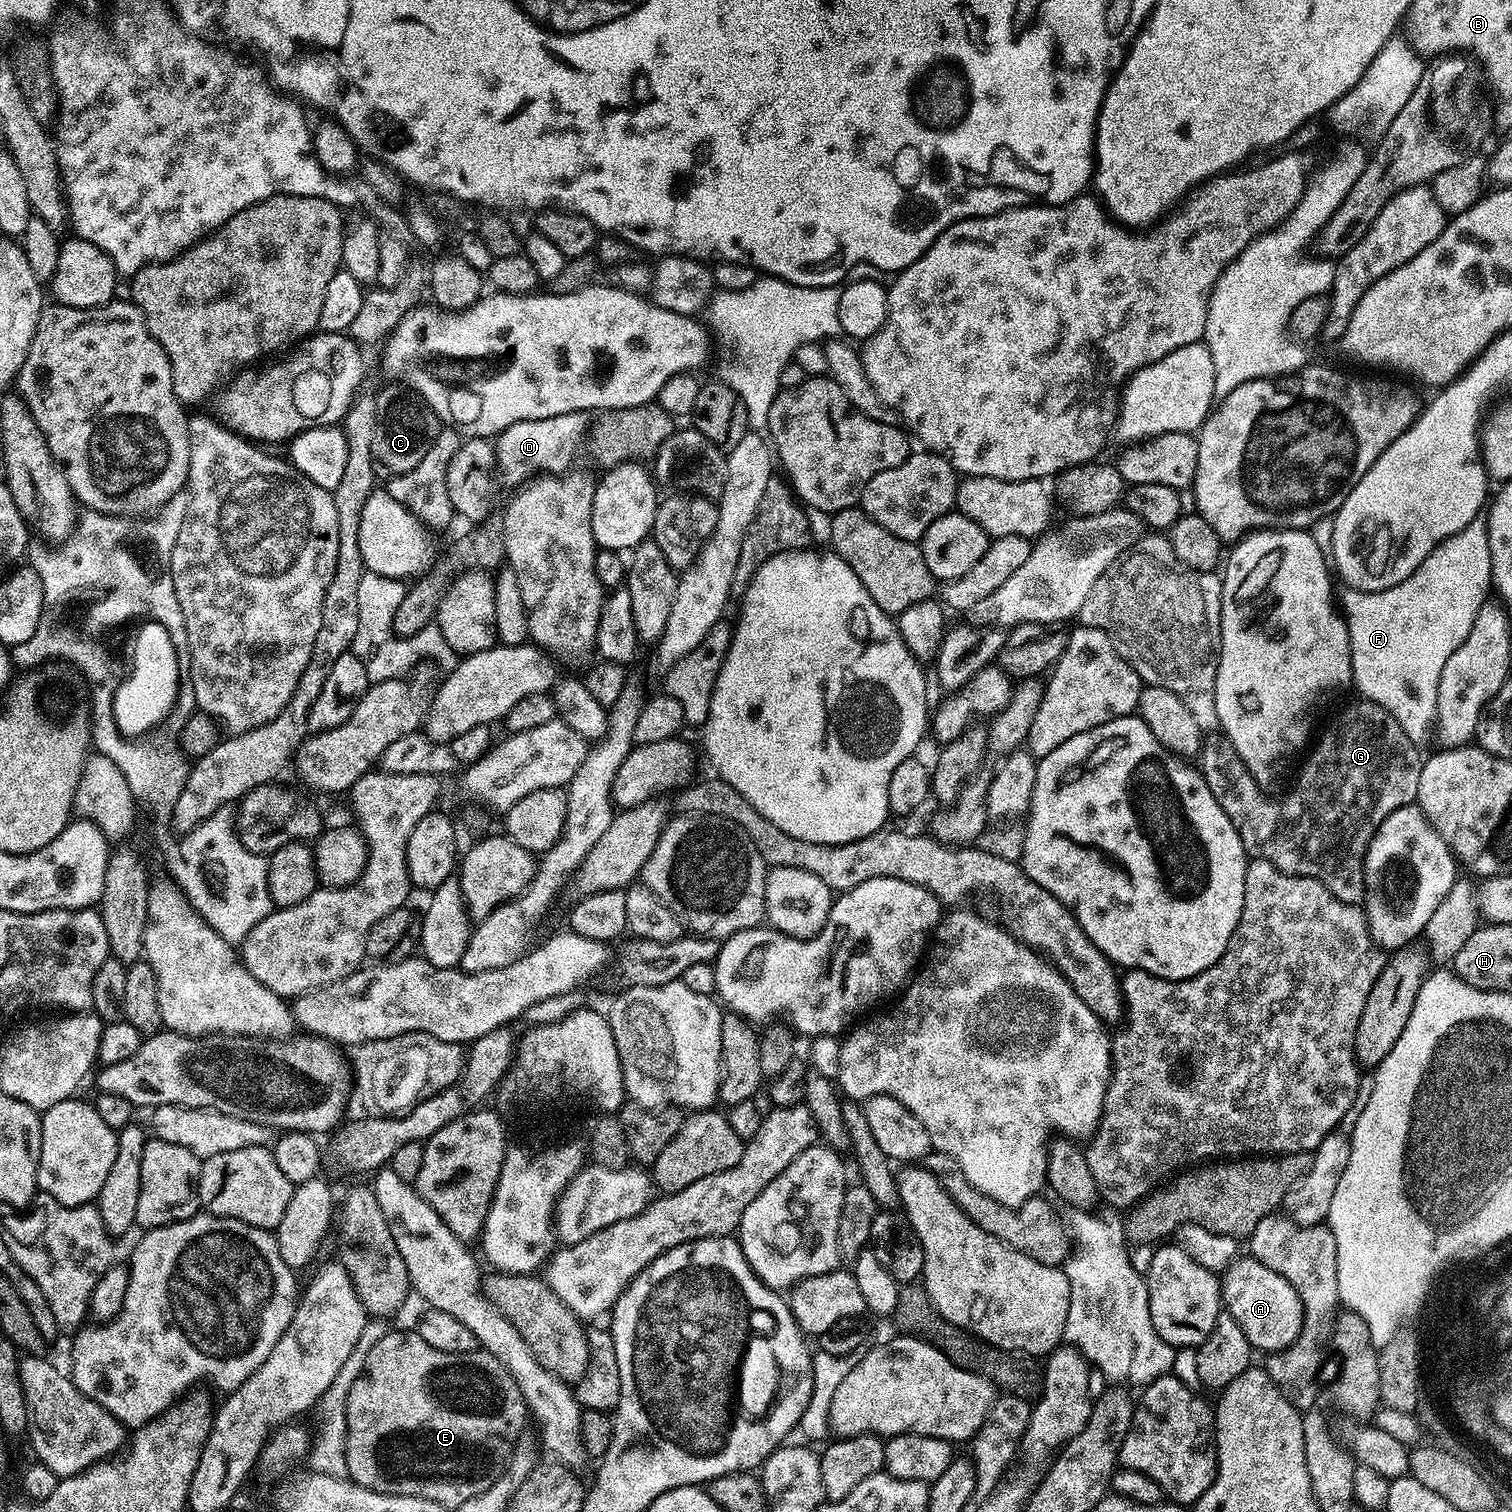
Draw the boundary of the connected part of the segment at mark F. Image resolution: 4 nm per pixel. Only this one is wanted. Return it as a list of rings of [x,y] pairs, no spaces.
[[[1480,514],[1460,532],[1436,545],[1422,566],[1398,586],[1381,592],[1341,587],[1338,604],[1348,627],[1355,691],[1382,706],[1402,727],[1411,729],[1412,668],[1439,670],[1446,666],[1446,658],[1474,630],[1474,618],[1489,599],[1491,588],[1488,526]]]

